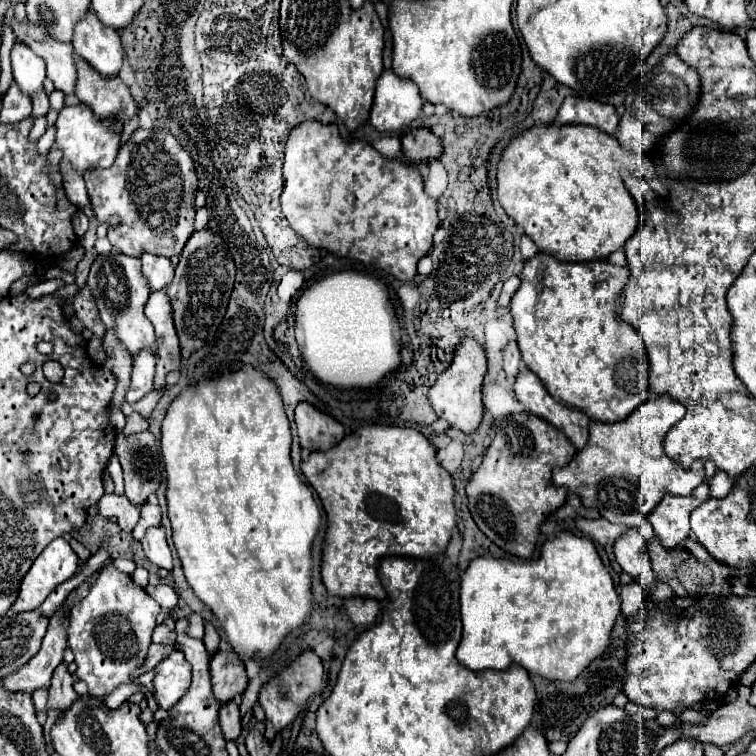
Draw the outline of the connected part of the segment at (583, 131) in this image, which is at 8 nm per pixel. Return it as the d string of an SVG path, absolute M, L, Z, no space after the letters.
M536 126L514 138L502 152L498 200L540 252L562 262L606 260L640 226L640 206L622 180L626 164L628 150L598 128Z

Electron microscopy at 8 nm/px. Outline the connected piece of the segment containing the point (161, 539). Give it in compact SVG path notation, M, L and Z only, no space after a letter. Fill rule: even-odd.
M158 526L158 528L150 528L150 532L146 532L146 536L142 538L142 546L144 546L144 554L146 558L164 568L164 570L172 570L172 554L170 554L170 548L166 544L166 536L164 536L164 528Z

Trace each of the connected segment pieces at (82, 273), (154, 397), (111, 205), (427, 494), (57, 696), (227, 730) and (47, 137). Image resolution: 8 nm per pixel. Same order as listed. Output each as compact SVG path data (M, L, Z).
M84 256L84 260L78 264L78 268L76 268L76 272L74 272L74 284L78 286L78 290L84 288L90 266L92 266L92 258L90 258L90 256Z
M160 388L160 390L152 390L150 394L146 394L146 396L138 402L138 412L140 412L142 416L150 416L150 412L154 410L154 406L158 404L158 400L160 400L162 394L164 394L162 388Z
M160 128L154 130L136 130L130 140L120 148L114 164L110 168L98 168L94 172L86 172L84 176L88 196L92 200L94 214L100 224L110 222L110 218L118 218L118 224L108 224L108 240L126 256L140 258L144 252L154 256L172 258L182 252L186 240L192 236L194 224L194 196L198 188L196 170L188 152L178 144L178 140Z
M306 402L296 406L294 422L298 428L300 446L304 450L314 452L308 456L308 460L302 462L302 474L310 482L310 486L318 492L328 516L328 532L322 558L322 582L326 584L332 596L340 598L360 596L384 602L386 592L380 590L378 580L378 562L382 558L386 556L428 558L438 556L446 550L452 532L456 528L452 476L436 462L436 448L424 438L422 432L414 428L368 424L344 438L342 424L338 424L334 418L316 410Z
M60 664L52 676L52 686L48 690L48 706L46 710L54 708L56 714L64 714L66 708L78 698L78 694L72 690L72 674L68 672L66 664Z
M226 702L220 708L220 728L226 742L236 740L240 736L240 712L236 702Z
M48 128L46 134L38 140L38 154L48 154L54 144L54 138L56 138L56 128Z

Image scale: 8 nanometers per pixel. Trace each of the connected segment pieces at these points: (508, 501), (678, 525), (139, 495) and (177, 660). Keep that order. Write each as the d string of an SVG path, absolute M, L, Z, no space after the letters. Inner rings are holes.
M512 414L496 424L494 430L496 440L466 486L468 508L476 526L496 546L516 558L530 558L536 548L540 524L564 506L568 496L564 488L548 484L552 482L552 470L564 468L574 458L576 448L560 430L530 414Z
M702 482L690 496L666 496L666 500L654 508L654 512L648 516L648 522L666 550L674 550L690 536L690 514L708 498L710 488L706 482Z
M148 430L132 436L120 432L114 442L114 452L124 470L124 496L134 506L142 506L150 494L156 494L162 480L156 436Z
M174 652L168 658L164 658L156 666L156 678L154 678L154 698L160 704L160 708L170 710L190 688L192 678L192 666L182 656L182 652Z

